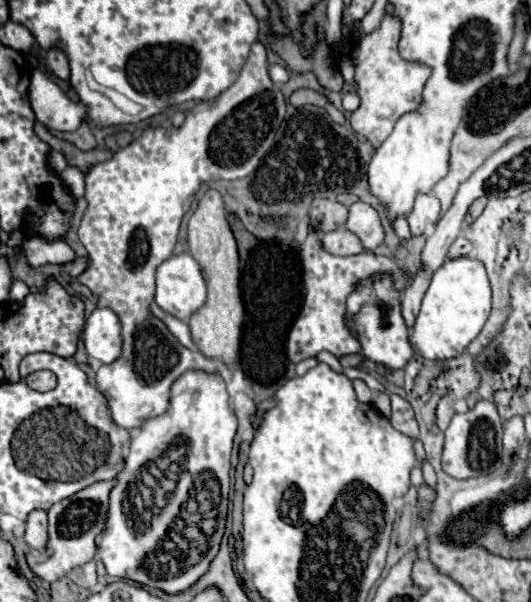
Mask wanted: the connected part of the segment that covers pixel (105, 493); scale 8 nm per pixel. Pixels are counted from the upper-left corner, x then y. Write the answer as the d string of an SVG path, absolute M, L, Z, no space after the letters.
M95 482L71 498L65 498L51 506L49 510L49 540L43 550L31 550L25 554L25 560L31 572L45 580L55 582L67 576L73 568L89 562L95 556L95 536L105 528L107 520L107 504L109 504L109 490L115 482Z

